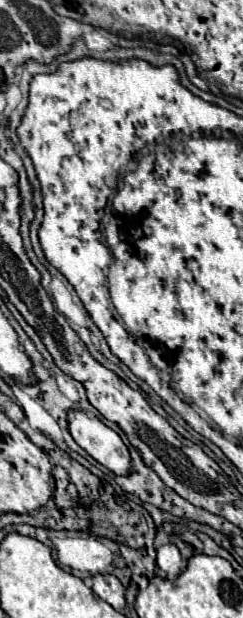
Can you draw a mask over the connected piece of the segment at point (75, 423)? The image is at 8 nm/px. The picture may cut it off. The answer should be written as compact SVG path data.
M69 412L69 430L77 444L117 476L131 472L129 448L117 432L85 412Z

